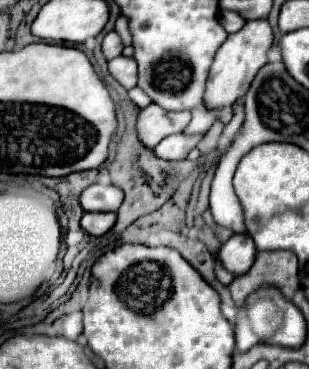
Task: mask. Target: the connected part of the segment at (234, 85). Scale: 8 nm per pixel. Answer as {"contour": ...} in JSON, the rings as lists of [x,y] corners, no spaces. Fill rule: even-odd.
{"contour":[[[266,18],[246,22],[242,26],[242,30],[230,34],[226,38],[226,42],[220,46],[220,50],[216,52],[214,64],[210,68],[210,76],[206,82],[206,96],[204,96],[206,108],[230,106],[238,98],[242,98],[246,94],[250,82],[254,80],[256,72],[268,62],[268,48],[272,46],[272,42],[274,42],[274,32]]]}

